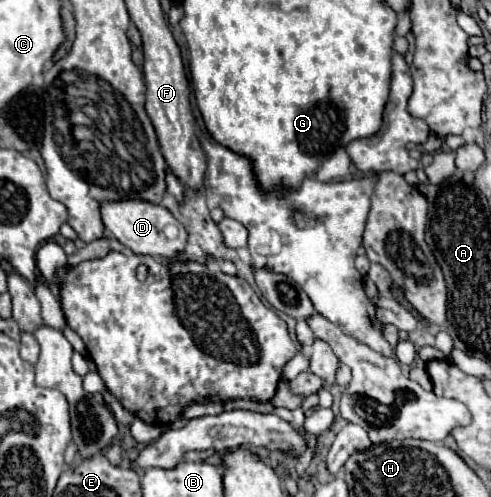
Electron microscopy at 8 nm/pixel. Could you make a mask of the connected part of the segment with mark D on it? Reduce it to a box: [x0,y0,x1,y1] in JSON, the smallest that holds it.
[102,200,188,260]

